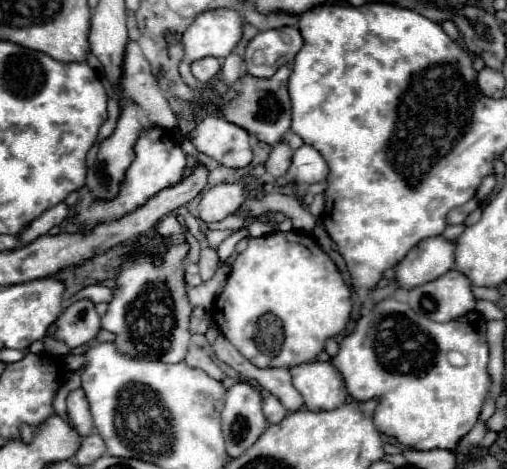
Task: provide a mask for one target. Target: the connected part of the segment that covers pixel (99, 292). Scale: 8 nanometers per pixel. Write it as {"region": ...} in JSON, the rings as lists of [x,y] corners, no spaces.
{"region":[[[92,285],[92,287],[84,287],[76,299],[82,299],[82,297],[88,297],[96,303],[110,303],[114,299],[114,291],[110,287],[104,287],[104,285]]]}

